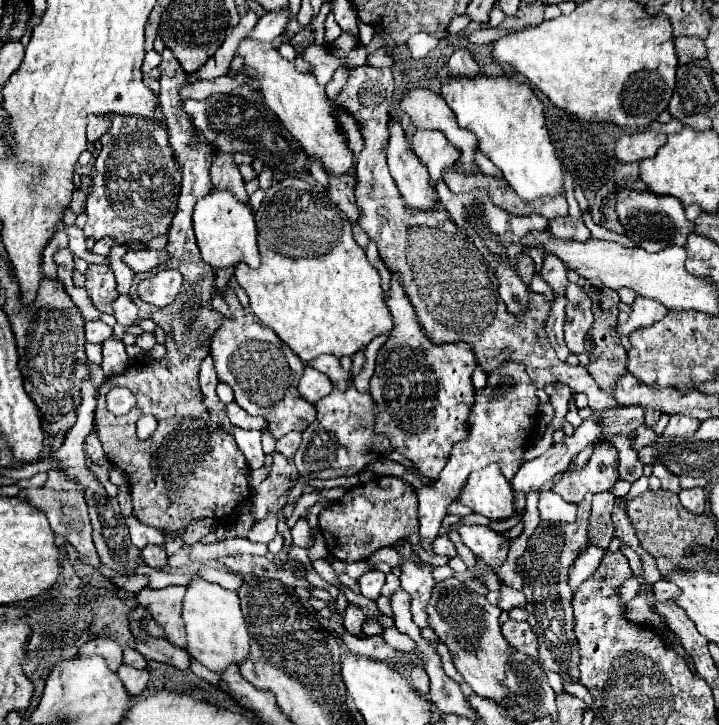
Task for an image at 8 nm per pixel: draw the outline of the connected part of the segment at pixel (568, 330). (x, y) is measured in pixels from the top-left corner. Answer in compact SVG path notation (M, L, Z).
M579 284L567 286L567 306L565 306L565 344L571 352L585 352L585 334L593 324L591 300Z

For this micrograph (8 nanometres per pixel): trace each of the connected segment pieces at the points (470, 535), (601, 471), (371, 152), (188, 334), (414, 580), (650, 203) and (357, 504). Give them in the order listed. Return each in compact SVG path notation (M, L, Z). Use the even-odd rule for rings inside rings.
M461 526L461 538L471 548L471 552L483 558L493 570L499 570L507 560L511 540L505 540L497 532L483 526Z
M601 442L601 444L593 446L593 454L591 454L591 458L587 460L587 464L583 468L573 466L573 470L563 472L563 478L559 482L555 482L559 488L551 488L551 490L557 492L559 496L563 496L565 500L571 500L571 502L575 498L575 494L573 494L575 486L571 486L573 482L577 484L577 488L581 488L579 502L585 498L587 492L591 492L591 494L607 492L609 490L609 478L613 478L611 486L619 480L617 464L619 464L617 448L611 442Z
M345 66L347 68L347 84L337 96L337 106L349 112L363 136L363 150L357 158L357 186L355 198L363 216L359 226L369 234L371 240L377 242L379 254L389 266L391 272L399 272L403 276L405 292L415 306L417 318L431 342L447 344L447 342L467 342L473 346L479 366L485 374L491 374L501 366L501 362L521 362L537 388L545 388L547 384L563 382L575 394L583 392L589 398L589 408L595 412L615 408L620 405L609 394L605 394L599 384L591 378L585 366L569 366L561 362L551 344L547 344L545 324L551 310L551 304L539 296L529 292L529 310L525 314L511 314L497 292L497 276L495 270L485 262L475 244L455 226L449 218L447 210L413 210L407 208L399 190L389 174L385 162L385 144L389 138L387 122L389 122L389 106L395 92L393 72L389 68L373 68L373 66Z
M165 50L161 56L159 106L169 128L169 144L177 156L177 162L181 164L183 186L179 196L179 212L173 218L173 226L167 234L167 262L147 273L138 274L135 280L141 281L162 269L175 269L183 274L183 288L179 290L179 296L163 310L151 308L151 304L143 304L137 295L133 296L139 316L155 320L155 324L165 330L167 354L161 360L133 362L123 374L111 376L97 394L95 422L105 456L129 478L137 518L153 528L183 530L191 520L199 518L229 522L235 506L251 496L251 488L247 482L247 462L243 452L229 432L209 420L209 410L203 406L203 394L199 390L201 360L209 354L209 340L223 322L223 314L215 312L209 304L215 292L215 268L201 262L191 222L197 200L213 190L209 176L213 150L207 146L189 146L195 138L195 128L181 108L183 100L179 96L179 88L187 84L187 74L171 52ZM117 386L125 386L137 396L137 406L125 416L113 416L105 404L107 392ZM143 414L153 414L157 418L155 436L149 436L147 440L139 440L135 434L135 422Z
M407 542L401 546L395 546L397 552L405 558L405 562L401 564L403 570L403 586L405 590L413 596L411 600L411 612L413 612L413 622L419 628L427 628L427 602L431 598L431 590L435 586L435 580L431 576L433 566L429 564L415 564L411 560L411 556L415 554L413 550L407 550Z
M621 190L617 194L617 204L615 204L619 222L623 224L627 236L643 250L647 252L659 252L673 242L677 246L685 246L687 236L695 230L695 224L685 218L685 208L683 204L673 198L673 196L659 196L649 190L637 192L637 190Z
M381 476L377 478L377 485L376 479L369 484L359 484L331 508L319 514L319 528L333 558L343 562L367 560L377 550L395 546L419 530L415 488L397 476Z

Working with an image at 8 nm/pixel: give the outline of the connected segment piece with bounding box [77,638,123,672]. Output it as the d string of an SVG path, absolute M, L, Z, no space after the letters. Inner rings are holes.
M95 638L95 640L87 642L85 646L81 646L77 652L77 656L93 656L93 654L105 658L111 672L117 672L119 666L123 664L123 648L107 638Z

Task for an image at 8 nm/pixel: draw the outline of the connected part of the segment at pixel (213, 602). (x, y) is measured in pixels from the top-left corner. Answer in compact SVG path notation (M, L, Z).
M195 578L187 586L183 600L183 620L187 628L187 650L195 660L213 672L225 672L231 664L241 664L249 654L249 632L245 616L239 606L239 596L221 588L219 584L209 584Z

